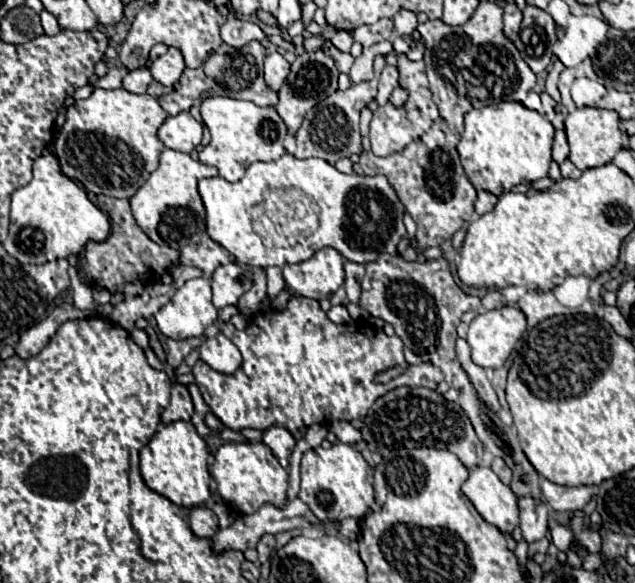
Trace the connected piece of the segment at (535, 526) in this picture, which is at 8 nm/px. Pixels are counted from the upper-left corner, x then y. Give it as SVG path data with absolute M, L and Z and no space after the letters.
M520 498L520 528L528 544L544 538L544 528L548 528L548 506L546 502L536 502L532 498Z

